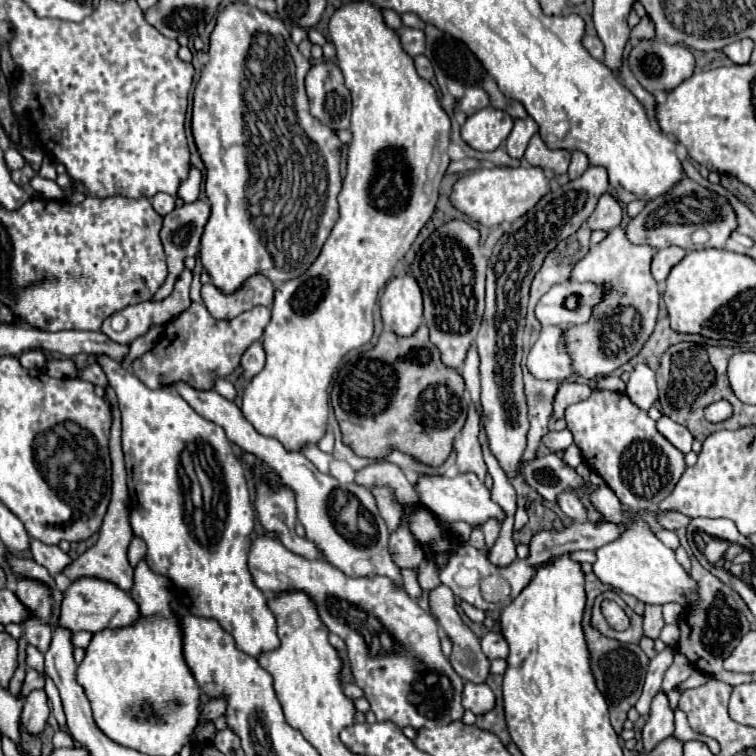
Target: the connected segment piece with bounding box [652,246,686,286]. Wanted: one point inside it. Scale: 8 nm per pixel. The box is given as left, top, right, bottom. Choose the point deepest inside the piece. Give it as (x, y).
(665, 259)

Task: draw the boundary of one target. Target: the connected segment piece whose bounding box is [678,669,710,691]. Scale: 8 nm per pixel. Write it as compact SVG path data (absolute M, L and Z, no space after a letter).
M694 669L690 677L678 685L681 691L699 687L710 679L710 676Z

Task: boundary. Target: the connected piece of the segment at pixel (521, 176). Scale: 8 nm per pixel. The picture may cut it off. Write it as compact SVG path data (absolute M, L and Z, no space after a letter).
M518 166L518 168L480 168L472 174L460 178L454 184L454 190L450 194L452 204L468 214L474 222L484 224L488 228L498 226L502 222L514 222L516 218L524 216L528 210L532 210L540 198L544 198L550 190L550 176L544 168L536 166Z

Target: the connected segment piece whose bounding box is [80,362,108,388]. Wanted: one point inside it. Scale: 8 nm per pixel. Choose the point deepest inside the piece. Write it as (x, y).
(93, 372)

